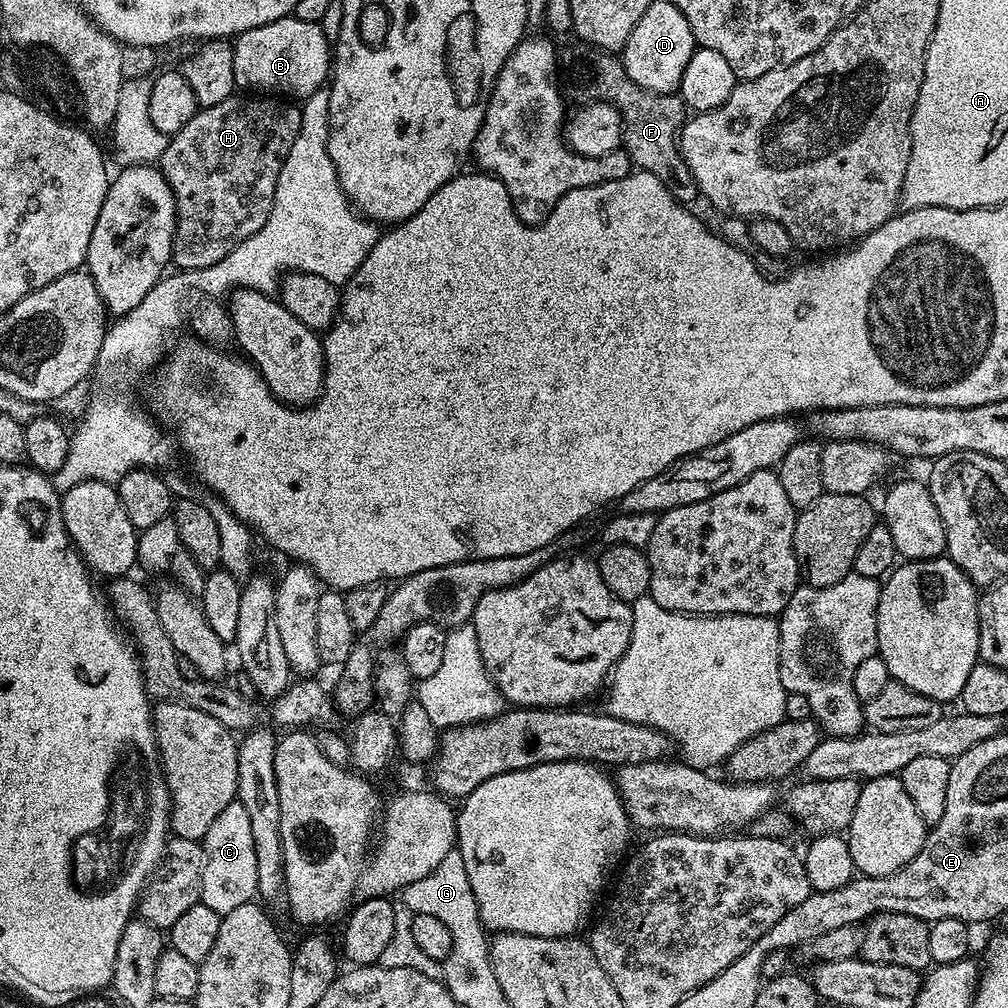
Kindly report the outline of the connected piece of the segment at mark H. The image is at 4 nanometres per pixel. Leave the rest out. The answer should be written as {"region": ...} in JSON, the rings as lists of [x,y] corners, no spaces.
{"region":[[[234,94],[226,98],[226,102],[218,102],[218,106],[200,108],[182,130],[170,137],[158,167],[176,199],[176,232],[172,236],[171,263],[180,267],[177,269],[199,270],[214,266],[222,262],[234,246],[266,226],[282,162],[286,154],[290,154],[290,146],[294,146],[299,129],[300,108],[295,103],[280,98],[261,98],[256,94]]]}

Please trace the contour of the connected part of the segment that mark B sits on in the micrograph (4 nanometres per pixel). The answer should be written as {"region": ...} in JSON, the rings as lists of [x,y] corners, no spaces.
{"region":[[[293,15],[283,16],[266,26],[258,26],[240,33],[235,37],[232,49],[234,82],[237,89],[259,90],[264,94],[295,98],[300,102],[325,87],[334,64],[330,38],[320,29],[320,25],[314,22],[302,22]]]}

